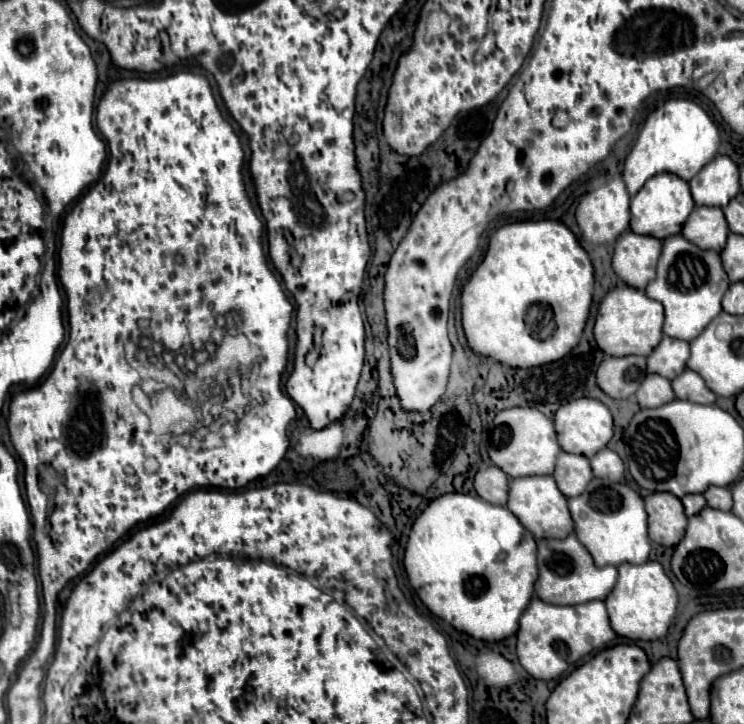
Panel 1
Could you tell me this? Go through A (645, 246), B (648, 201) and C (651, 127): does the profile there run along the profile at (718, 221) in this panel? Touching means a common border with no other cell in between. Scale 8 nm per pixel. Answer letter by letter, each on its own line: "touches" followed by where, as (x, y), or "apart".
A: apart
B: touches (687, 218)
C: apart

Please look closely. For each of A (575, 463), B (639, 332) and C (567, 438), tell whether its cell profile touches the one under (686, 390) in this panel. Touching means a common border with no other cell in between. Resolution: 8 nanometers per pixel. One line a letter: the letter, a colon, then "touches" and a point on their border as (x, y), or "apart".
A: apart
B: apart
C: apart

